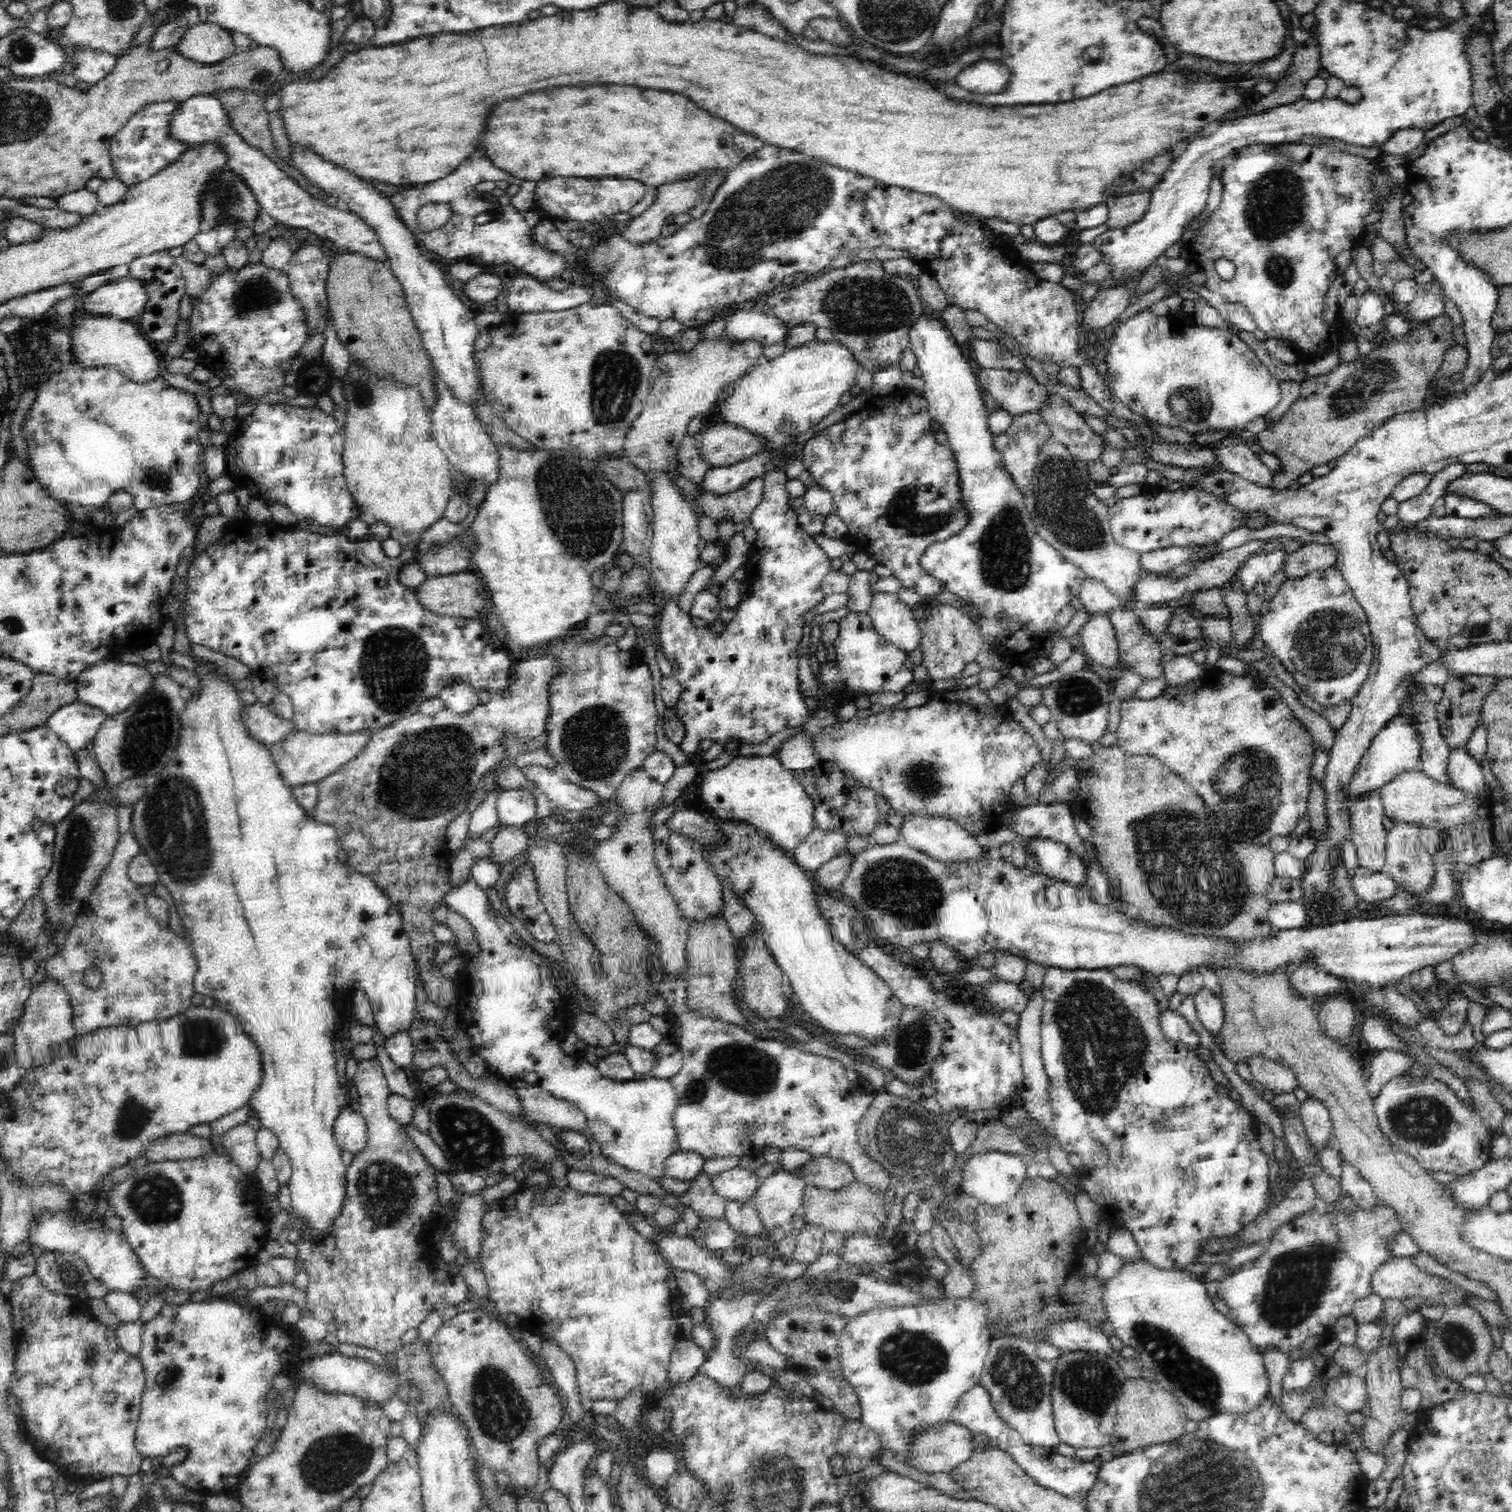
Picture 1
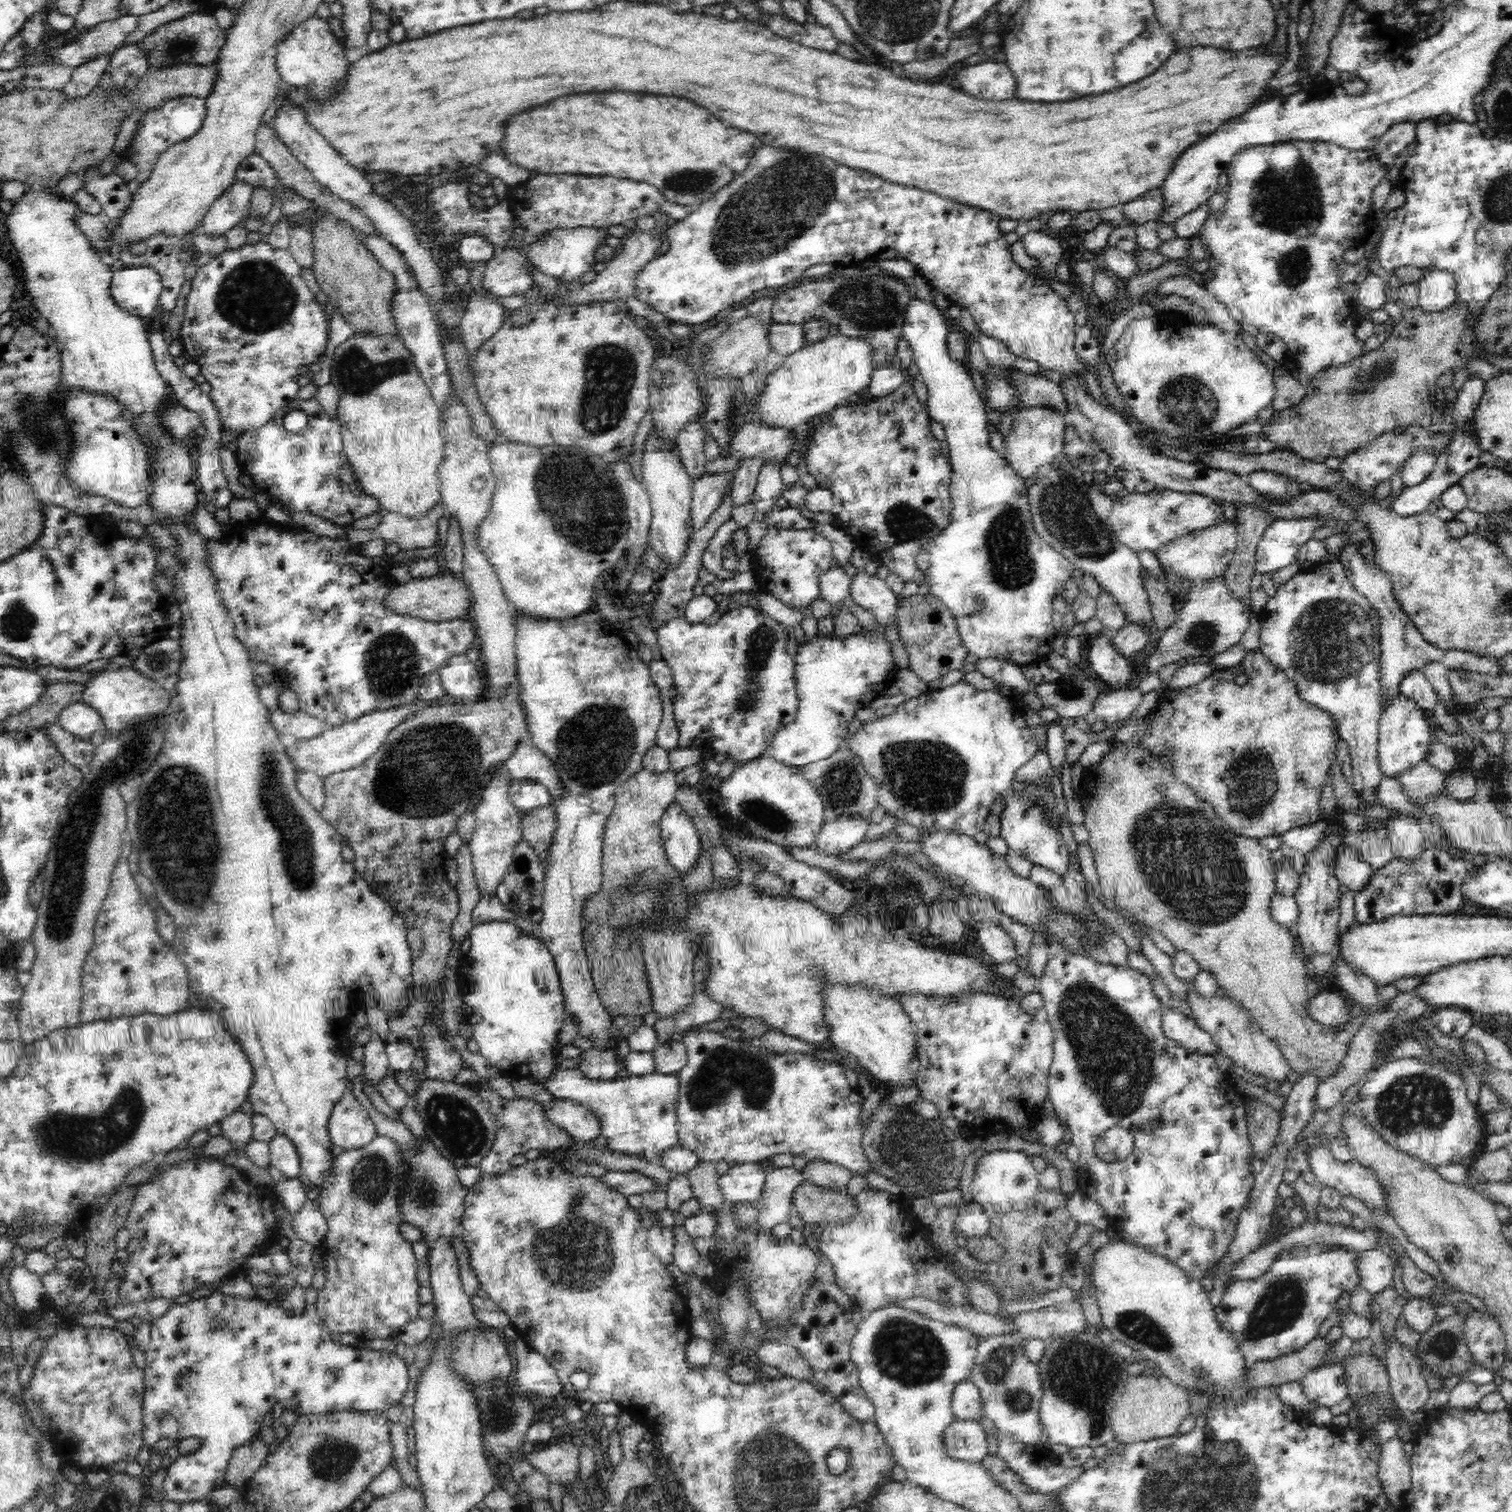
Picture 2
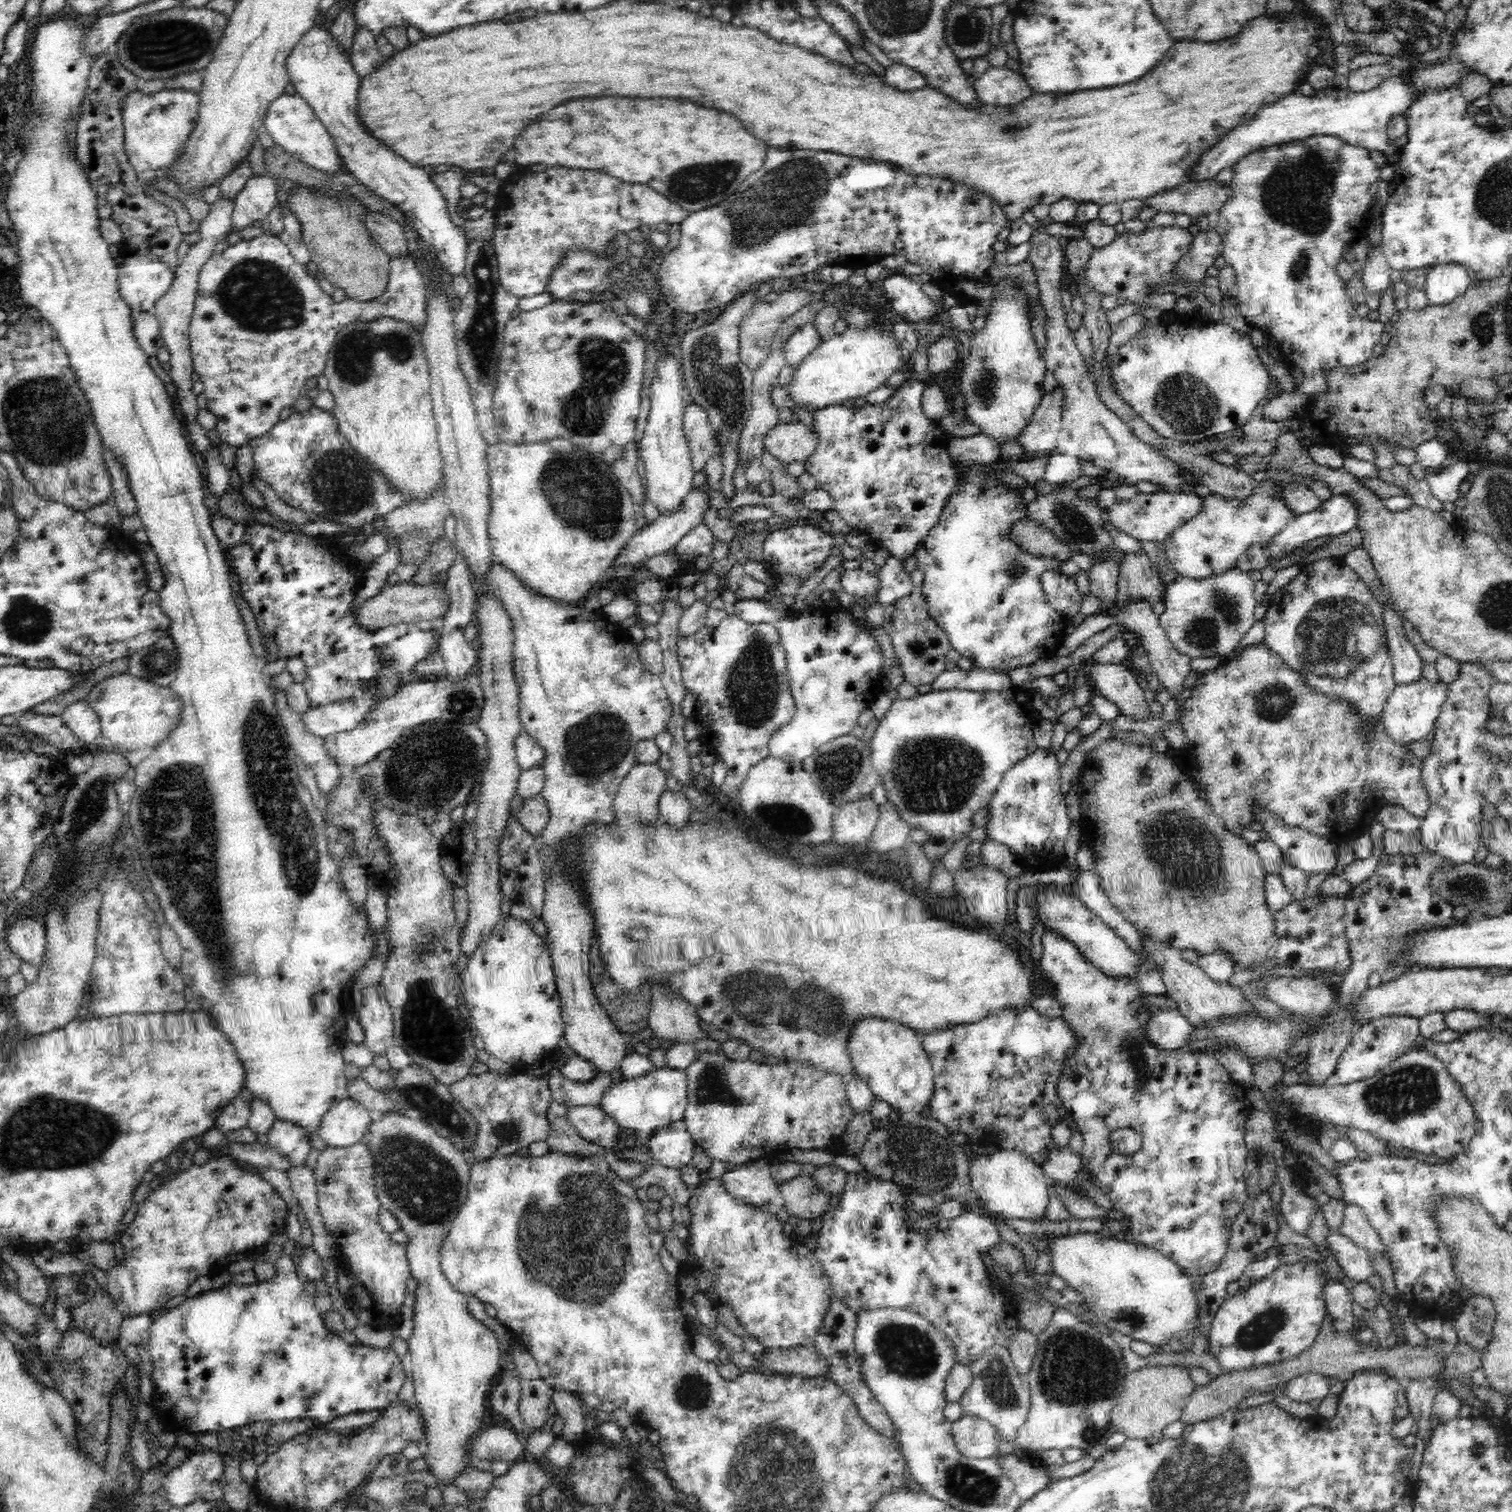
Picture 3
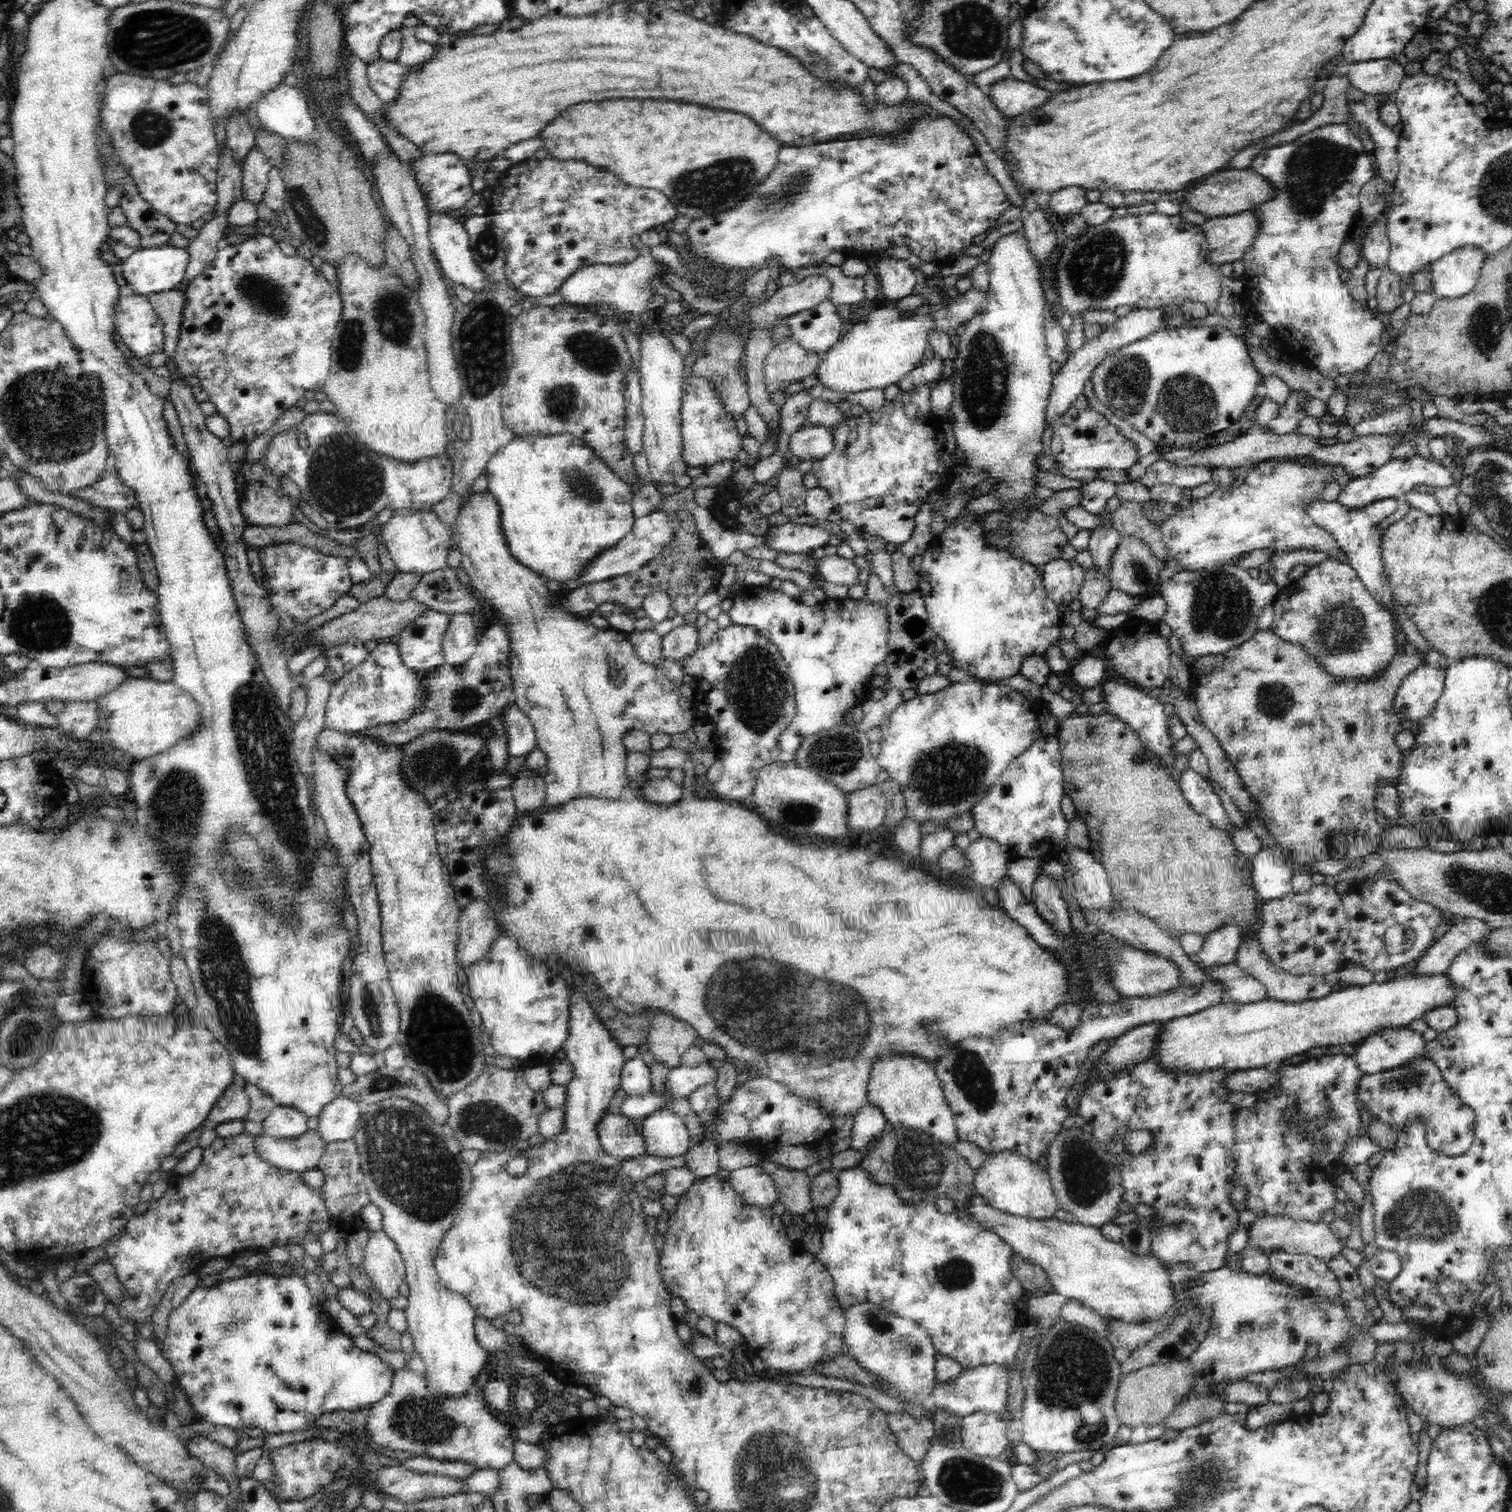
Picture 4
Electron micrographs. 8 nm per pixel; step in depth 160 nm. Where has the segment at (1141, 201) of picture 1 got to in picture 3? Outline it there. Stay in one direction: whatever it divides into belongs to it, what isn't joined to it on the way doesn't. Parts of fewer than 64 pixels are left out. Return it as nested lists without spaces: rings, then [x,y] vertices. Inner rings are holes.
[[[1216,177],[1206,181],[1186,181],[1170,190],[1164,190],[1144,199],[1144,206],[1157,212],[1176,212],[1197,218],[1210,215],[1210,226],[1215,227],[1218,212],[1231,198],[1231,186],[1222,185]]]

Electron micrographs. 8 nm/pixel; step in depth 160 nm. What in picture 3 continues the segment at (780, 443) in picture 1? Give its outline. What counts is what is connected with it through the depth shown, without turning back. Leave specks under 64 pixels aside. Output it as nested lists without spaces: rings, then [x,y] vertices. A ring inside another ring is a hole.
[[[872,326],[866,330],[848,328],[832,339],[823,340],[814,350],[806,354],[806,358],[802,358],[800,366],[794,370],[794,378],[786,384],[786,388],[790,390],[790,396],[798,406],[808,406],[810,407],[808,411],[814,412],[818,409],[842,405],[842,400],[866,397],[870,392],[883,386],[888,376],[894,374],[898,368],[904,369],[904,359],[896,338],[888,328],[885,326]]]

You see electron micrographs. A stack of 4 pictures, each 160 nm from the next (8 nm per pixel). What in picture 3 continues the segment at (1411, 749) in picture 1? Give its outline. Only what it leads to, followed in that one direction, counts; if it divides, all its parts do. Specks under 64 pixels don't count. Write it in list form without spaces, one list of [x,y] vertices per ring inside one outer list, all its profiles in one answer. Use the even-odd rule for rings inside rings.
[[[1425,677],[1408,684],[1397,684],[1388,697],[1383,708],[1382,724],[1388,731],[1391,740],[1400,746],[1410,746],[1418,740],[1429,740],[1436,726],[1441,706],[1446,700],[1447,685],[1445,682],[1430,682]]]

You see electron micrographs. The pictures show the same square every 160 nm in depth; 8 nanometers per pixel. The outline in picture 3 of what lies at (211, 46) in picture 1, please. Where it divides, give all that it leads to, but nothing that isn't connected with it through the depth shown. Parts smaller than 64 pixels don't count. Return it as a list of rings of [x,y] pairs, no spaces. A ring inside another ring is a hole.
[[[174,7],[143,14],[132,21],[116,41],[116,54],[130,72],[144,80],[174,78],[178,74],[204,70],[219,46],[229,17],[209,9]]]

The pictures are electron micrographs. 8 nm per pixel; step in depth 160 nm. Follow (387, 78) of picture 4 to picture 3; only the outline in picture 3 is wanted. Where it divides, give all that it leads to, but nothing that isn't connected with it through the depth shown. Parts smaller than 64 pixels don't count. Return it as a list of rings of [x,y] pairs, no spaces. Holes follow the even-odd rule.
[[[358,26],[353,37],[353,48],[351,49],[351,63],[359,77],[370,74],[385,57],[377,50],[376,36],[372,30],[366,30],[365,26]]]

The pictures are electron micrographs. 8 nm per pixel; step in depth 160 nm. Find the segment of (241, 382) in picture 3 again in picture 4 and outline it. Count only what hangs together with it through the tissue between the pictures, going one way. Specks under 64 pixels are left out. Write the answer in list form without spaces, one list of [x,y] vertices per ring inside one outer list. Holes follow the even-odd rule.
[[[258,232],[254,237],[248,237],[244,242],[238,242],[238,245],[232,246],[221,243],[217,252],[217,257],[206,266],[202,275],[196,276],[194,281],[190,282],[184,290],[184,318],[180,324],[178,333],[178,344],[175,348],[173,362],[177,370],[184,377],[189,378],[197,376],[201,385],[209,395],[209,401],[215,404],[218,413],[222,415],[228,425],[230,425],[230,436],[236,443],[250,444],[257,436],[266,432],[274,421],[288,408],[292,408],[304,397],[308,391],[323,391],[324,384],[330,374],[332,360],[332,338],[337,328],[340,318],[342,318],[342,301],[338,291],[328,282],[328,278],[321,273],[321,268],[315,268],[311,260],[300,258],[300,256],[286,256],[283,254],[278,244],[279,240],[274,237],[268,237],[266,234]]]

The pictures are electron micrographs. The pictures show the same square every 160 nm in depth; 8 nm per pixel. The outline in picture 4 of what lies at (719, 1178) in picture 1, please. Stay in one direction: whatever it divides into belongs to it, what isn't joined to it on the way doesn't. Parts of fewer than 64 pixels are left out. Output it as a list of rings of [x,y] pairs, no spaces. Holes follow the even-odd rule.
[[[752,1164],[730,1171],[726,1174],[734,1191],[752,1207],[772,1208],[777,1202],[777,1188],[773,1178],[761,1166]]]

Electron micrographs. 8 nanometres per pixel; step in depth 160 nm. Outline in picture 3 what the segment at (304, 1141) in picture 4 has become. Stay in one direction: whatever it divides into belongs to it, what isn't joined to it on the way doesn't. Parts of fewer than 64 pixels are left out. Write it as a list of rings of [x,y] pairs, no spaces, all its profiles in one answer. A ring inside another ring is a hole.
[[[254,1141],[250,1144],[227,1142],[230,1145],[230,1153],[234,1155],[239,1161],[248,1162],[257,1166],[257,1168],[275,1168],[276,1170],[282,1170],[288,1172],[292,1168],[292,1163],[282,1155],[282,1153],[276,1151],[274,1147],[270,1145],[261,1144]]]

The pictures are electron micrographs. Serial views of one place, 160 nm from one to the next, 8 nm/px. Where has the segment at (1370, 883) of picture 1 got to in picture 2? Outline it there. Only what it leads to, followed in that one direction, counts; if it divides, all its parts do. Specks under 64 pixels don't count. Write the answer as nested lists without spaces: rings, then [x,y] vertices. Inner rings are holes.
[[[1342,845],[1337,850],[1338,866],[1334,870],[1334,875],[1349,890],[1359,893],[1360,890],[1365,889],[1368,881],[1374,876],[1374,870],[1370,867],[1368,862],[1358,858],[1358,850]]]

